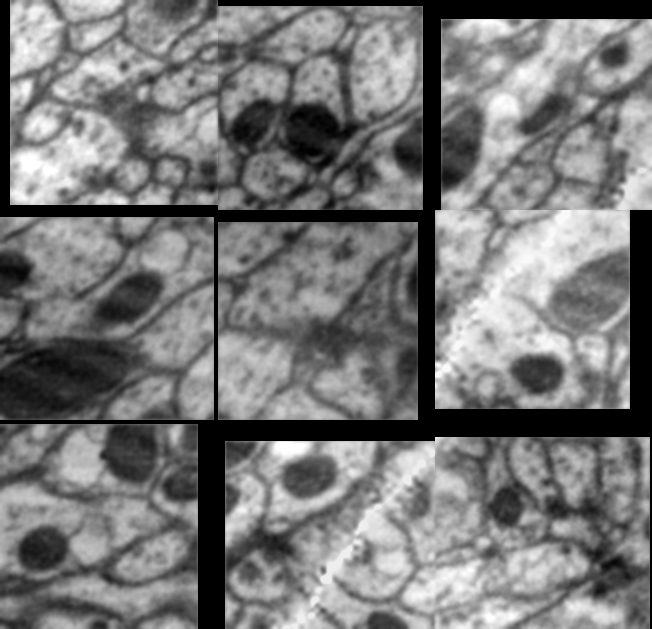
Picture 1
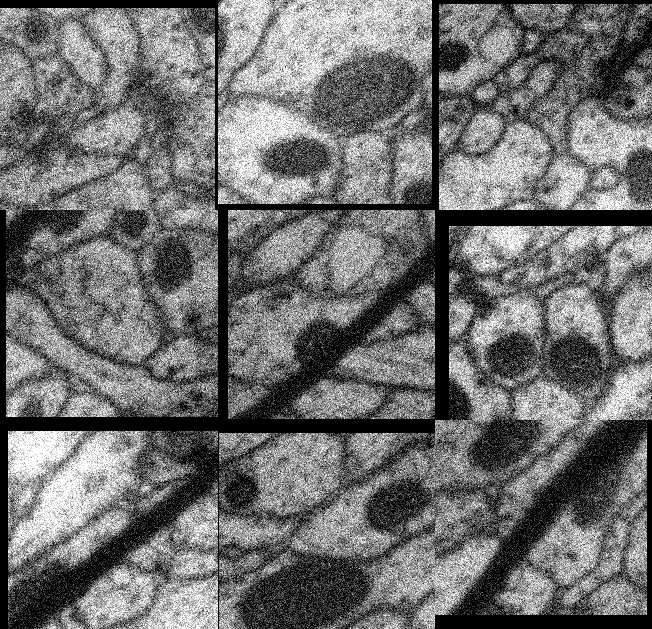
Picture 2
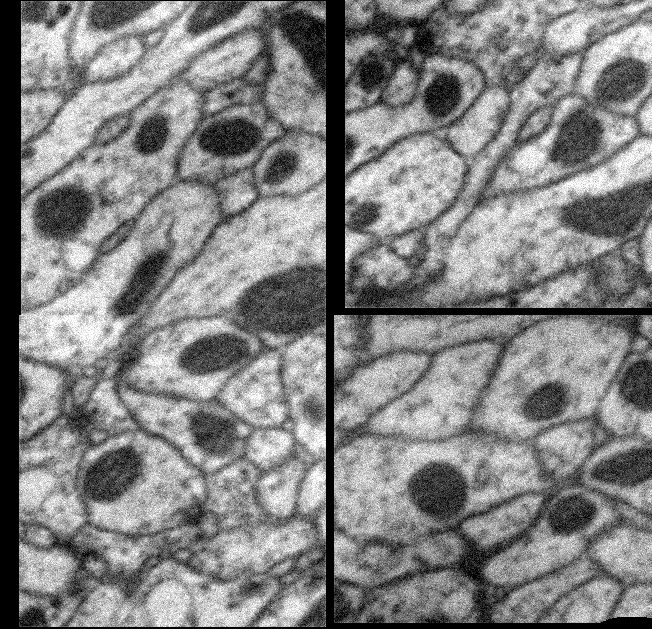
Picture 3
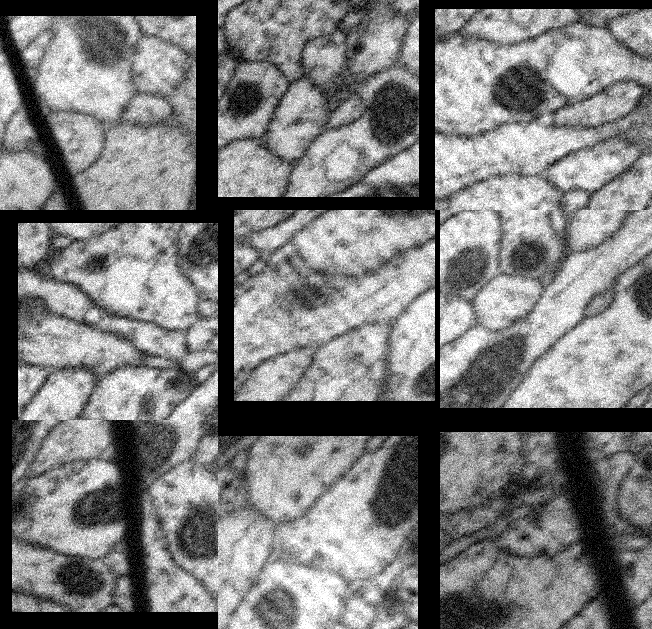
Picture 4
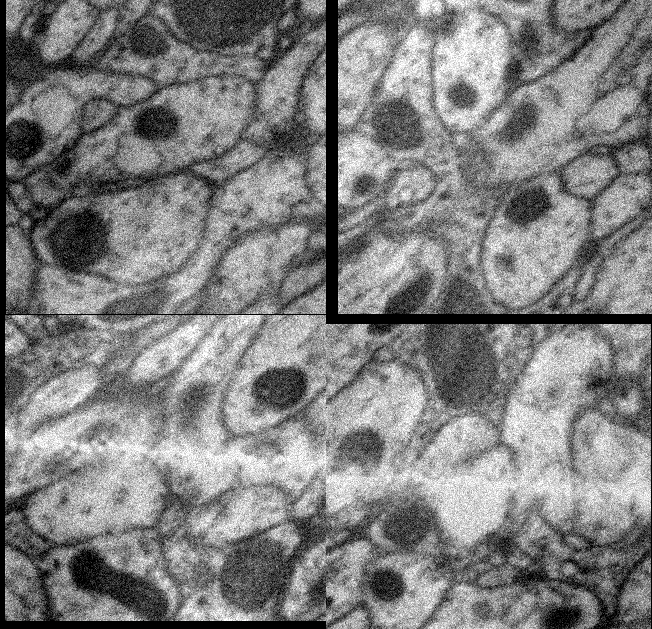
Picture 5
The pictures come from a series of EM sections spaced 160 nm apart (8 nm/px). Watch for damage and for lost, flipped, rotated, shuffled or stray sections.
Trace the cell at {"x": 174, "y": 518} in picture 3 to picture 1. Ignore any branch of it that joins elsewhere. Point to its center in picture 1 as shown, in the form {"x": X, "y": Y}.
{"x": 437, "y": 504}

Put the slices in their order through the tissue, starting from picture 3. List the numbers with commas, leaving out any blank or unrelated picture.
3, 4, 2, 1, 5

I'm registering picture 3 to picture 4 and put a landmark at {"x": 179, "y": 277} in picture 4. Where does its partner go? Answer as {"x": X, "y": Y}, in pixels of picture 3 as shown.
{"x": 79, "y": 491}

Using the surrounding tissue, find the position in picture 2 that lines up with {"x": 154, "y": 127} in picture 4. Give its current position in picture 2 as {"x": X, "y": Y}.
{"x": 205, "y": 597}

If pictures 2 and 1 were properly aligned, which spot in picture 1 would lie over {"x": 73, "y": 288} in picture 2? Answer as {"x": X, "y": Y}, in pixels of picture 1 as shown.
{"x": 301, "y": 551}

